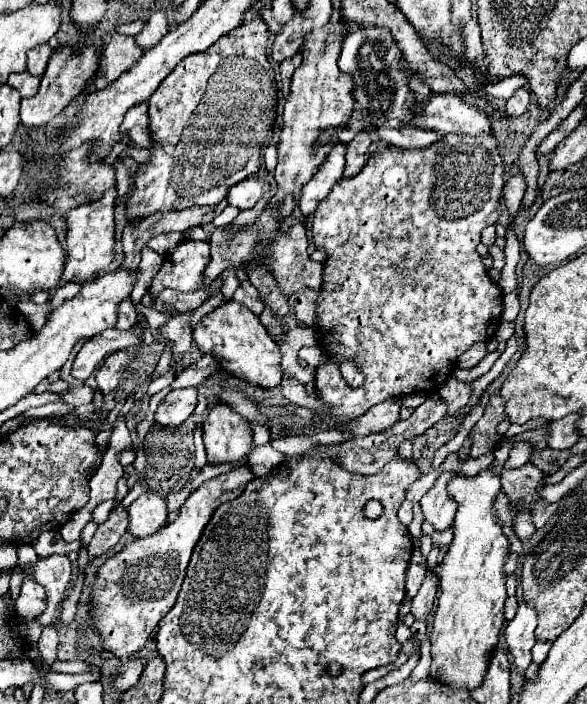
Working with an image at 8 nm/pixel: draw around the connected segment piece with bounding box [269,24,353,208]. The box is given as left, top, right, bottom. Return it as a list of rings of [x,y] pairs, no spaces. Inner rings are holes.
[[[327,24],[325,28],[319,28],[315,32],[309,32],[305,36],[305,44],[301,48],[303,62],[295,70],[291,78],[291,92],[285,102],[285,114],[283,114],[283,130],[281,140],[277,144],[277,168],[273,172],[273,178],[277,182],[277,194],[269,200],[269,206],[283,204],[285,196],[293,196],[295,202],[301,198],[301,186],[309,182],[309,178],[317,172],[319,164],[325,162],[327,154],[335,146],[335,140],[317,144],[319,136],[327,132],[329,128],[339,128],[347,124],[351,110],[353,110],[353,82],[347,74],[343,74],[337,66],[337,58],[341,52],[341,42],[349,34],[349,26]]]

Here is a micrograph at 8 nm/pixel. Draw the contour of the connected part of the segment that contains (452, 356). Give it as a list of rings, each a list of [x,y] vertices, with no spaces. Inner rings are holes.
[[[489,134],[489,136],[469,136],[467,146],[465,146],[465,142],[463,142],[461,136],[459,136],[459,140],[439,140],[439,142],[427,146],[427,148],[419,148],[419,150],[401,150],[401,148],[397,148],[397,146],[381,146],[381,148],[377,148],[375,152],[369,154],[365,168],[363,168],[357,176],[353,176],[353,178],[349,178],[349,180],[341,180],[341,182],[337,182],[335,188],[329,192],[329,196],[327,196],[325,200],[319,202],[319,206],[317,206],[315,214],[313,214],[313,242],[315,242],[317,248],[325,250],[325,252],[329,254],[329,258],[327,258],[327,262],[323,264],[323,266],[325,266],[325,268],[323,268],[323,288],[321,288],[321,292],[319,292],[319,302],[317,302],[317,312],[319,312],[319,322],[317,322],[317,324],[321,326],[321,328],[317,328],[317,340],[319,340],[319,344],[323,346],[323,350],[327,352],[329,362],[327,362],[325,366],[319,366],[319,368],[317,368],[315,386],[317,386],[317,392],[319,392],[319,398],[321,398],[327,406],[331,406],[329,412],[321,412],[321,414],[329,414],[335,422],[347,422],[347,420],[351,420],[351,418],[361,416],[361,414],[367,412],[371,406],[375,406],[375,404],[379,404],[379,402],[383,402],[383,400],[387,400],[387,398],[393,398],[393,396],[405,396],[405,394],[415,394],[415,392],[435,392],[441,384],[445,384],[445,380],[449,378],[451,368],[455,366],[455,360],[457,360],[467,348],[471,348],[475,342],[487,342],[487,340],[491,340],[491,338],[495,336],[497,326],[499,326],[499,322],[501,322],[501,312],[503,312],[503,292],[501,292],[501,288],[489,278],[487,268],[485,268],[485,264],[483,264],[483,256],[479,256],[475,248],[477,248],[477,244],[479,244],[481,230],[487,228],[487,226],[491,226],[491,224],[495,224],[497,218],[501,216],[503,186],[505,186],[505,162],[503,162],[503,158],[501,158],[501,154],[499,154],[499,144],[497,144],[495,136],[493,136],[493,134]],[[343,358],[355,362],[357,368],[365,374],[365,382],[363,382],[363,386],[359,386],[359,388],[351,388],[351,386],[343,380],[343,376],[341,376],[341,372],[339,372],[339,366],[337,366],[337,360],[343,360]]]

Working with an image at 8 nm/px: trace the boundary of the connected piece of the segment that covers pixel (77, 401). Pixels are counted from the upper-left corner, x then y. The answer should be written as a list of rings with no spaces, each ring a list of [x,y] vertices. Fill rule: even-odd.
[[[73,382],[71,384],[71,392],[65,392],[61,394],[63,400],[71,406],[81,406],[81,404],[93,404],[95,400],[95,390],[89,388],[87,384],[83,382]]]

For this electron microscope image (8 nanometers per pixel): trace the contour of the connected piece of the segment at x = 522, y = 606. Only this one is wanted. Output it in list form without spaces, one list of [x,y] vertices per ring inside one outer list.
[[[519,602],[517,614],[513,620],[507,622],[505,638],[509,644],[509,652],[513,654],[513,662],[517,666],[519,676],[525,676],[525,670],[531,664],[531,648],[535,644],[535,628],[537,628],[537,616],[533,608],[529,608],[525,602]]]

